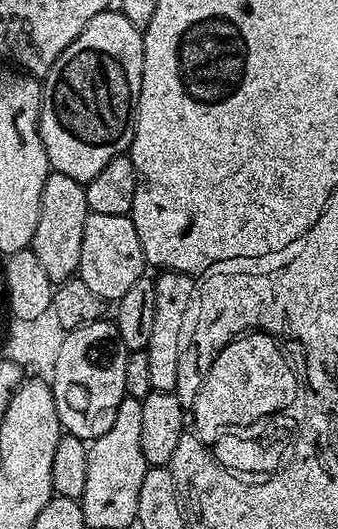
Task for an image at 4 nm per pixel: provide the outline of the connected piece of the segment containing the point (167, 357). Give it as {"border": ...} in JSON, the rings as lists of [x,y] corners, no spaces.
{"border":[[[160,272],[154,278],[157,291],[157,307],[153,311],[153,331],[149,335],[149,343],[145,350],[149,359],[149,383],[157,393],[169,393],[181,381],[177,371],[180,349],[185,344],[183,324],[187,321],[187,312],[192,312],[193,298],[197,293],[197,281],[190,273]]]}

